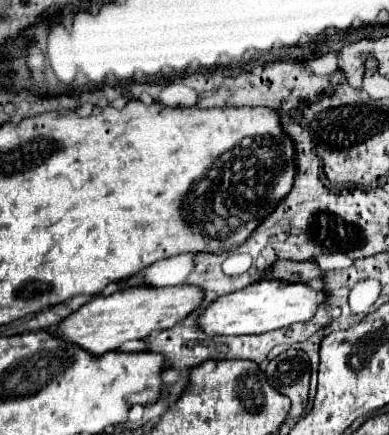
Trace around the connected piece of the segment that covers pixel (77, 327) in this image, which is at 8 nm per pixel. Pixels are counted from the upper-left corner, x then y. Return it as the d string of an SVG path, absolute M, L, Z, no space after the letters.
M175 285L175 287L125 287L115 291L109 297L93 297L81 309L71 313L57 329L57 335L65 341L71 341L91 353L107 353L115 351L123 343L131 339L145 339L151 333L159 333L175 327L189 313L201 307L205 299L205 291L193 285Z

